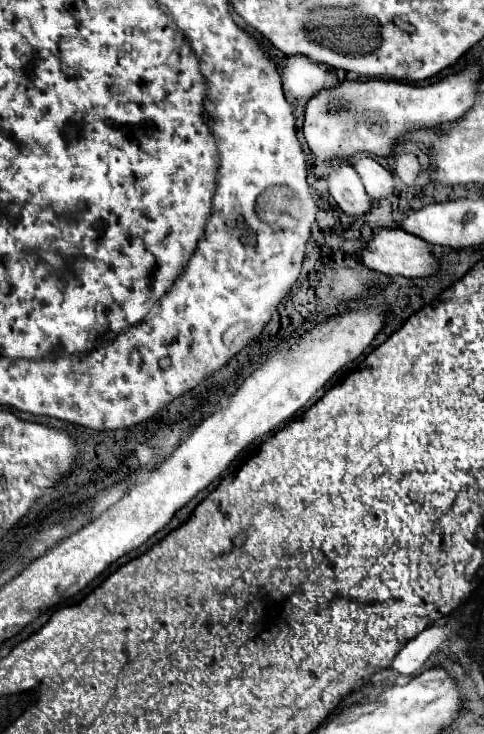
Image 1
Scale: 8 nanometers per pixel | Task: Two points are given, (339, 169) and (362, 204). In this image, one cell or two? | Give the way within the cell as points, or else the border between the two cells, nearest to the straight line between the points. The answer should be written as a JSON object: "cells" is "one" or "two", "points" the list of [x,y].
{"cells":"one","points":[[354,187]]}

